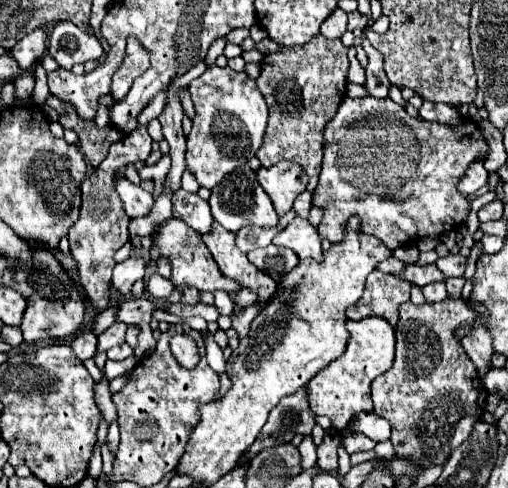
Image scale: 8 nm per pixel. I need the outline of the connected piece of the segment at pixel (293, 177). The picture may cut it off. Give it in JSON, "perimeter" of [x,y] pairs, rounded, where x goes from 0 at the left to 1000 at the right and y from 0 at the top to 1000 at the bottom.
{"perimeter":[[[551,330],[528,346],[512,342],[504,359],[508,359],[508,375],[531,400],[543,436],[551,445],[575,428],[579,408],[606,379],[606,359],[579,330]]]}

